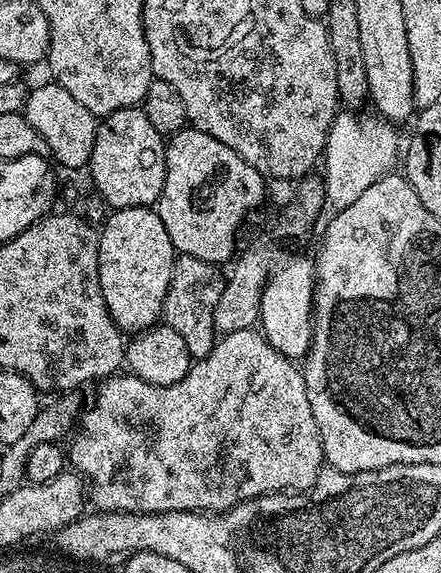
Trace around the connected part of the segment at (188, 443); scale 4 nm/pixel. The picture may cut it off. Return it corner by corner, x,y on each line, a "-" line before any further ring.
252,328
222,333
214,341
208,356
196,359
190,365
187,376
183,376
183,380
175,384
156,386
139,380
134,374
118,372
104,379
97,388
97,395
93,398
93,407
89,411
86,409
80,415
79,427
72,435
73,443
67,446
67,462
87,483
88,501
93,501
97,505
94,507
106,514
116,510
124,514
162,514
176,510
224,512
230,510
232,506
238,506
241,502
264,494
308,490
317,482
317,476
323,469
325,453
321,447
321,437
319,428
315,424
315,416
311,412
311,400
307,400
307,384
302,367
294,359
278,352
266,340
260,329

